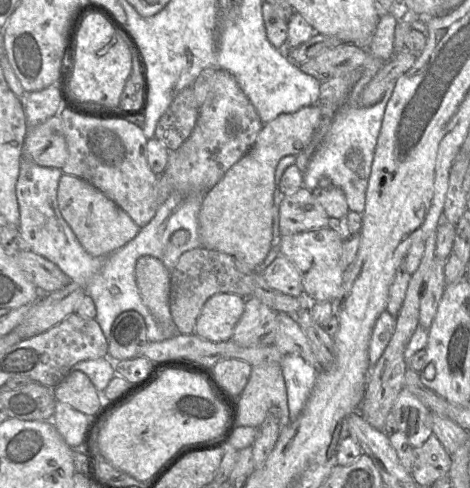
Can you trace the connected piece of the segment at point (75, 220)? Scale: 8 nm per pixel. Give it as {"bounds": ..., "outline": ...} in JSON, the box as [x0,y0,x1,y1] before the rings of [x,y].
{"bounds":[57,173,140,256],"outline":[[[62,173],[57,191],[61,215],[75,233],[83,248],[93,256],[115,251],[132,240],[140,227],[106,194],[88,181]]]}

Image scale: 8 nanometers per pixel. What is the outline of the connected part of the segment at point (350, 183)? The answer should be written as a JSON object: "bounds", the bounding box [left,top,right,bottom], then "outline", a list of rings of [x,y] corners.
{"bounds":[303,82,396,214],"outline":[[[396,82],[388,85],[382,99],[371,106],[342,106],[335,114],[328,133],[320,147],[313,153],[304,173],[303,186],[310,191],[318,187],[323,177],[331,179],[346,197],[348,208],[362,214],[365,209],[366,190],[371,173],[374,152],[386,106]]]}

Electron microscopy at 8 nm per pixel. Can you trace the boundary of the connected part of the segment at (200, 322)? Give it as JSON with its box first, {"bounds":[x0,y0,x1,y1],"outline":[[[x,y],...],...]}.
{"bounds":[194,293,246,341],"outline":[[[218,293],[210,297],[198,316],[194,334],[211,341],[231,340],[234,328],[240,320],[246,299],[232,293]]]}

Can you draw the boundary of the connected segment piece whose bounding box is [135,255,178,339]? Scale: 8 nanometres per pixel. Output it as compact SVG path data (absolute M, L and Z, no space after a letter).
M142 256L136 263L136 283L142 301L163 329L165 339L178 334L169 307L170 274L162 261L153 256Z

